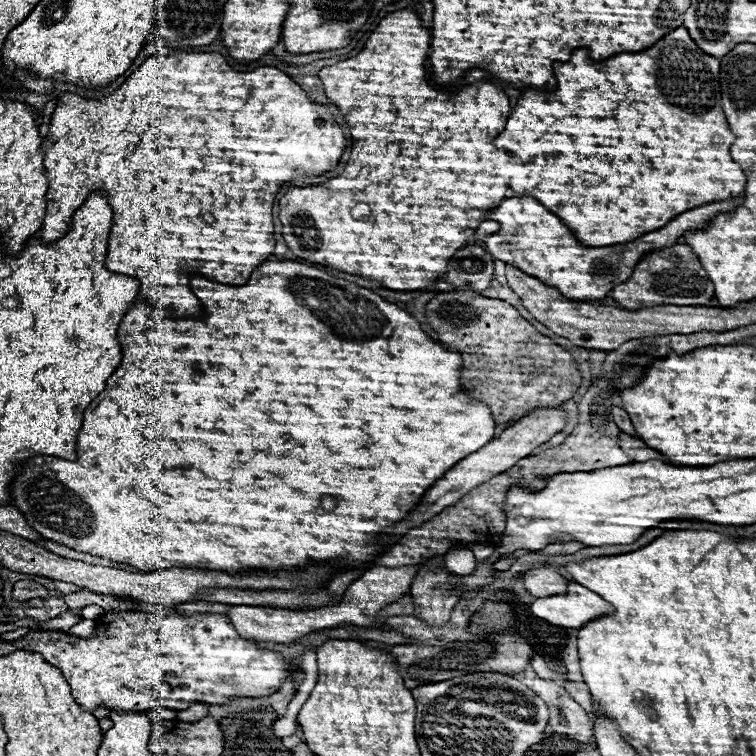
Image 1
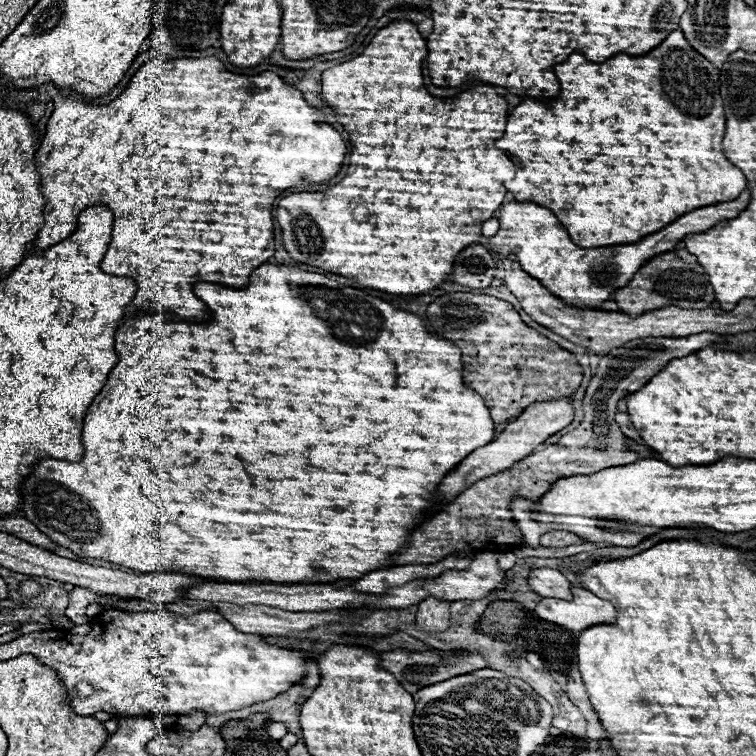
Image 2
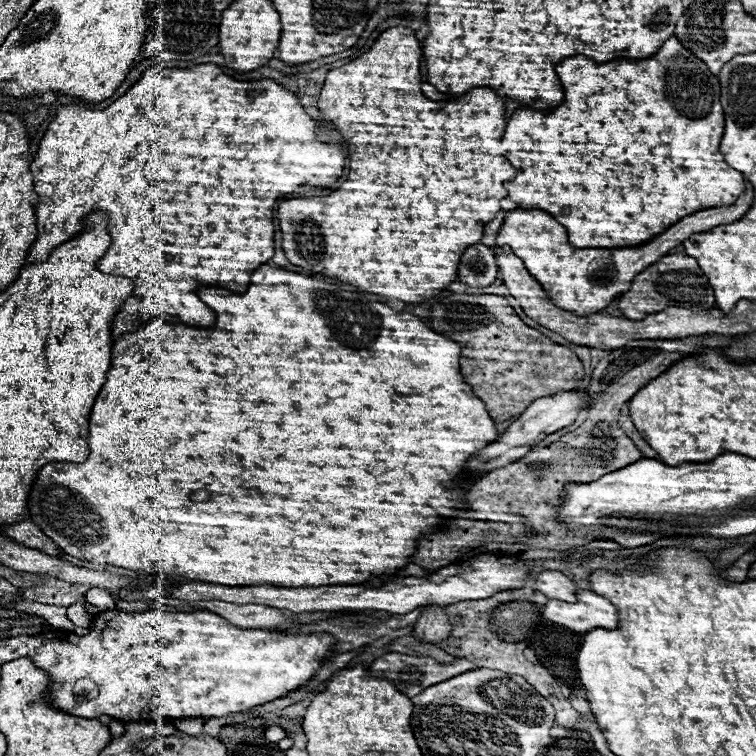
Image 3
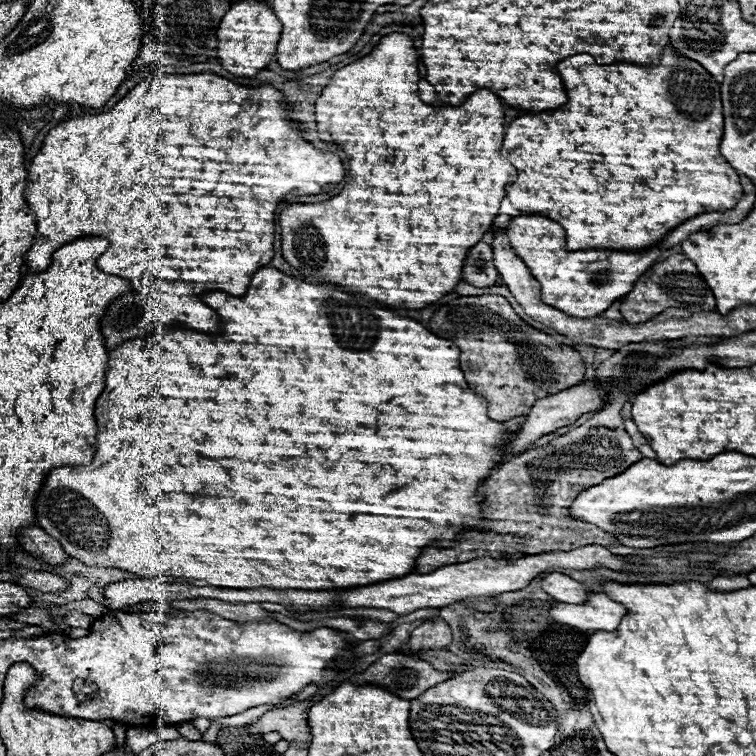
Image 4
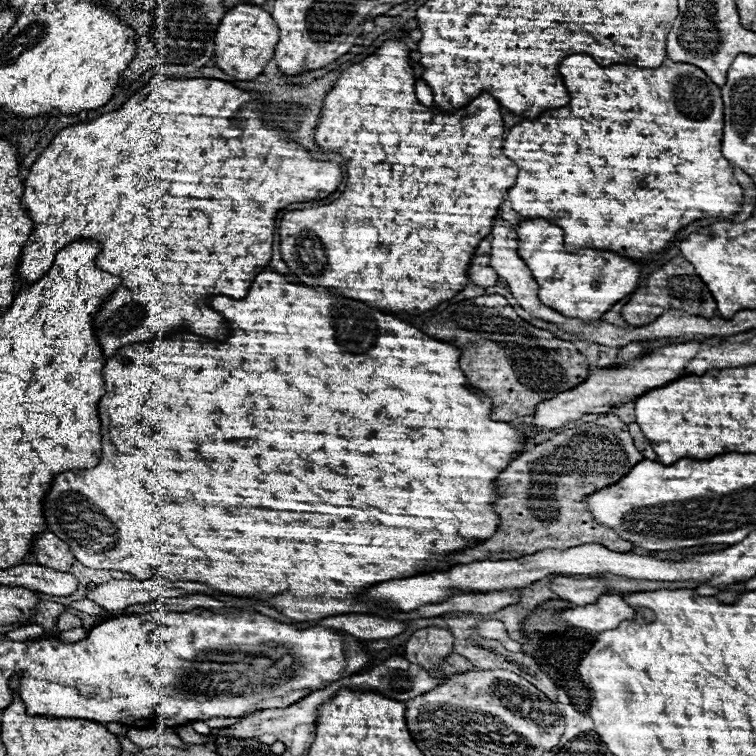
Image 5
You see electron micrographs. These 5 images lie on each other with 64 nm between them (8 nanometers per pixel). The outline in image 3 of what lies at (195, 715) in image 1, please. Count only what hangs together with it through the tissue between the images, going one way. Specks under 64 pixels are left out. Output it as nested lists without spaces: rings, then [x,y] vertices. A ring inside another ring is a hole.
[[[198,718],[176,720],[176,722],[174,722],[174,726],[176,726],[180,732],[188,734],[188,736],[200,736],[200,734],[202,734],[202,720],[198,720]]]

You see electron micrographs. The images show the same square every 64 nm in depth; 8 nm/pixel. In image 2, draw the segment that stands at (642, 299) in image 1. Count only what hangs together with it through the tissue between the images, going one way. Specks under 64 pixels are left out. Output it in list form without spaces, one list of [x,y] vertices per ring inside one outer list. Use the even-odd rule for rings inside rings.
[[[670,250],[646,262],[634,274],[626,288],[614,292],[614,300],[622,312],[640,316],[640,312],[648,312],[652,308],[662,308],[668,304],[678,304],[680,308],[708,308],[714,302],[714,290],[708,282],[708,274],[696,262],[696,256],[686,250]]]

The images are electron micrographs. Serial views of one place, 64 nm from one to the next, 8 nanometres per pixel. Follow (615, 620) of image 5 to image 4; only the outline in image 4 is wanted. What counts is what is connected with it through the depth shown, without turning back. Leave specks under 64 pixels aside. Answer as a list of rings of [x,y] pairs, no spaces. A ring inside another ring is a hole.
[[[598,592],[592,594],[584,604],[556,602],[550,610],[550,616],[560,624],[596,632],[596,630],[614,630],[620,624],[622,616],[626,616],[626,612],[628,610],[622,604]]]

